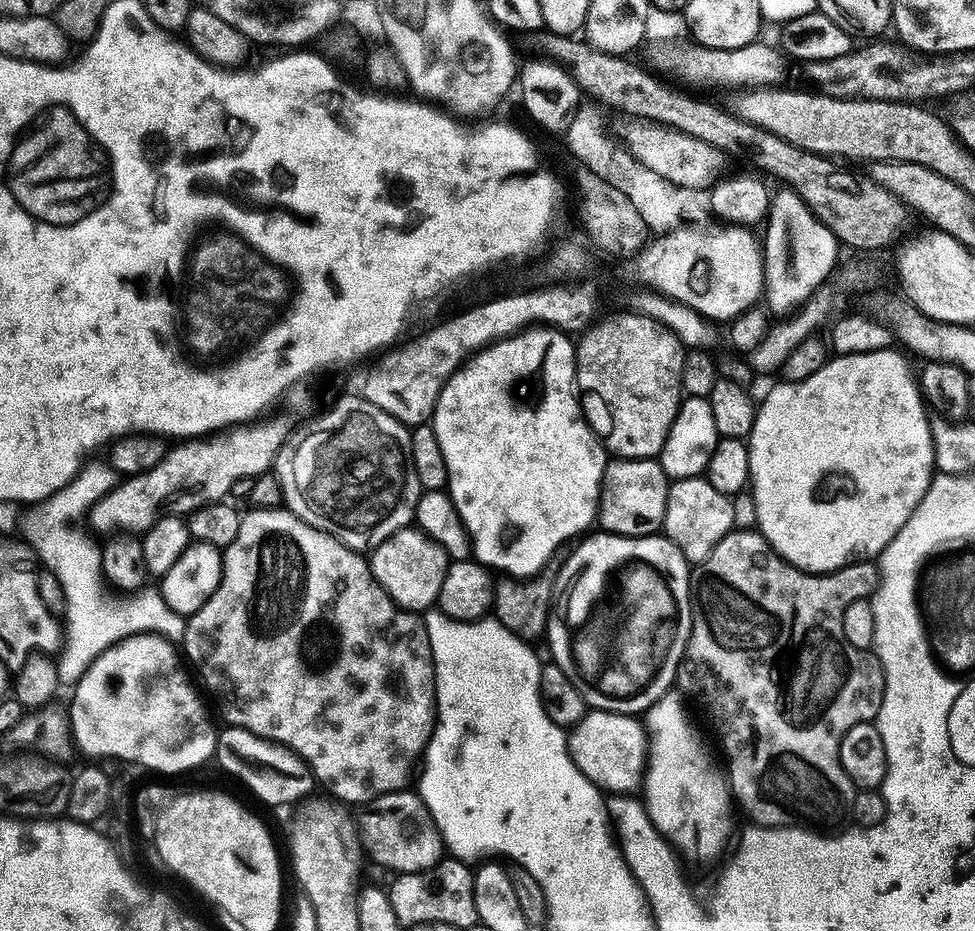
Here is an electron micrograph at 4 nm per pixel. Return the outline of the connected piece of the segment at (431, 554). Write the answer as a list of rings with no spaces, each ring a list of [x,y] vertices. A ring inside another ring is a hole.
[[[409,526],[371,549],[370,563],[374,578],[386,590],[386,594],[390,594],[392,601],[407,611],[420,614],[439,601],[442,578],[446,578],[450,559],[438,542],[434,542],[419,528]]]

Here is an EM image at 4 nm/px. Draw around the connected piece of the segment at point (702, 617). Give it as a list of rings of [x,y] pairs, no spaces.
[[[733,530],[726,534],[726,538],[722,538],[722,542],[718,542],[718,546],[714,546],[714,550],[710,550],[710,554],[703,562],[695,565],[690,572],[690,587],[692,589],[692,629],[688,635],[686,642],[686,650],[684,657],[680,659],[680,665],[676,671],[675,687],[679,689],[685,697],[697,700],[698,703],[704,704],[704,708],[708,711],[710,719],[716,723],[716,732],[720,735],[720,740],[724,743],[724,752],[728,755],[728,764],[726,760],[726,775],[728,783],[731,787],[732,794],[737,805],[744,807],[744,812],[749,816],[753,825],[762,828],[807,828],[809,830],[840,830],[845,827],[844,823],[852,820],[852,807],[854,806],[854,794],[858,790],[853,784],[852,779],[846,774],[846,770],[842,770],[842,758],[840,757],[840,747],[842,746],[842,738],[846,738],[846,730],[854,730],[854,726],[859,724],[871,724],[876,719],[876,715],[880,712],[882,706],[882,698],[884,697],[884,671],[880,665],[880,660],[867,648],[855,648],[850,646],[850,642],[846,642],[846,634],[842,630],[842,614],[846,614],[846,606],[850,606],[850,602],[855,600],[867,600],[876,590],[876,581],[878,579],[878,568],[872,562],[853,562],[844,568],[839,568],[836,572],[826,572],[817,574],[815,572],[804,572],[801,568],[795,568],[790,562],[786,562],[772,547],[768,544],[768,539],[760,535],[759,531],[739,531]]]

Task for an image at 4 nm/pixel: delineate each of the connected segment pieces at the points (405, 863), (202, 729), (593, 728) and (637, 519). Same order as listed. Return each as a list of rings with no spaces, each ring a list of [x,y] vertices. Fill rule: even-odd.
[[[412,790],[391,792],[361,805],[357,812],[357,832],[367,855],[369,852],[376,863],[394,870],[393,873],[424,872],[443,859],[444,840],[419,793]]]
[[[140,632],[137,636],[128,636],[113,648],[107,648],[104,653],[82,674],[82,678],[76,681],[72,696],[72,708],[67,709],[68,719],[72,722],[72,739],[75,740],[77,749],[88,756],[100,756],[99,758],[111,758],[121,762],[129,760],[132,764],[141,764],[144,768],[153,768],[156,772],[188,772],[191,768],[196,768],[199,764],[204,764],[207,760],[213,759],[216,750],[217,729],[212,729],[212,720],[208,717],[208,712],[204,709],[204,704],[200,701],[200,696],[196,693],[194,685],[188,681],[188,676],[184,673],[185,665],[182,663],[181,653],[173,641],[164,636],[155,636],[152,632]]]
[[[588,710],[578,723],[572,725],[567,737],[568,753],[574,766],[586,774],[591,784],[608,794],[632,794],[641,787],[648,741],[644,725],[635,715]]]
[[[612,458],[604,465],[604,473],[602,474],[602,482],[600,483],[600,502],[596,507],[596,520],[599,527],[606,532],[613,532],[615,536],[655,536],[663,529],[664,515],[666,514],[666,502],[668,501],[669,478],[662,470],[659,459],[650,460],[625,460],[623,458]]]

